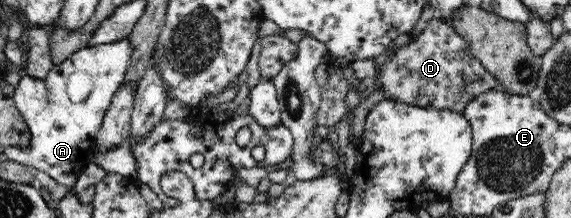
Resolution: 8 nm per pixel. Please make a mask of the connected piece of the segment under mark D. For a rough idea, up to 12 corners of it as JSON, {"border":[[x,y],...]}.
{"border":[[439,17],[393,51],[394,101],[460,113],[498,86]]}

